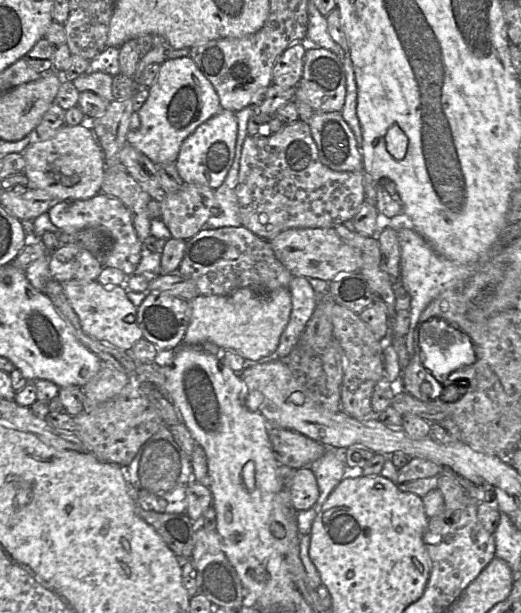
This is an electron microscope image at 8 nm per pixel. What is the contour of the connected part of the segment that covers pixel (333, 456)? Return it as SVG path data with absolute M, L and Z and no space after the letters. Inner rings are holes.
M328 448L326 453L311 465L320 490L315 506L319 512L339 483L347 477L347 448Z

